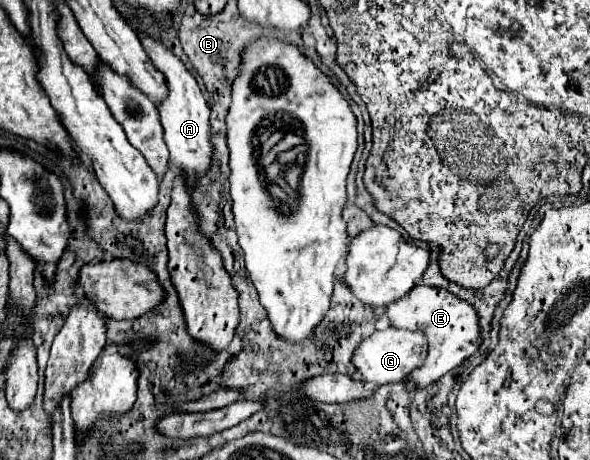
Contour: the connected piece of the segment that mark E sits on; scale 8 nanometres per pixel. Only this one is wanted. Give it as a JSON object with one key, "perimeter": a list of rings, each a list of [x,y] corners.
{"perimeter":[[[418,284],[404,298],[392,302],[386,308],[386,314],[392,326],[422,330],[422,334],[428,340],[428,352],[424,364],[406,378],[406,384],[414,384],[416,388],[424,388],[436,382],[444,372],[450,372],[452,368],[460,366],[466,358],[470,358],[480,346],[480,328],[476,310],[466,302],[462,302],[460,298],[456,298],[454,294],[450,294],[448,290]]]}

